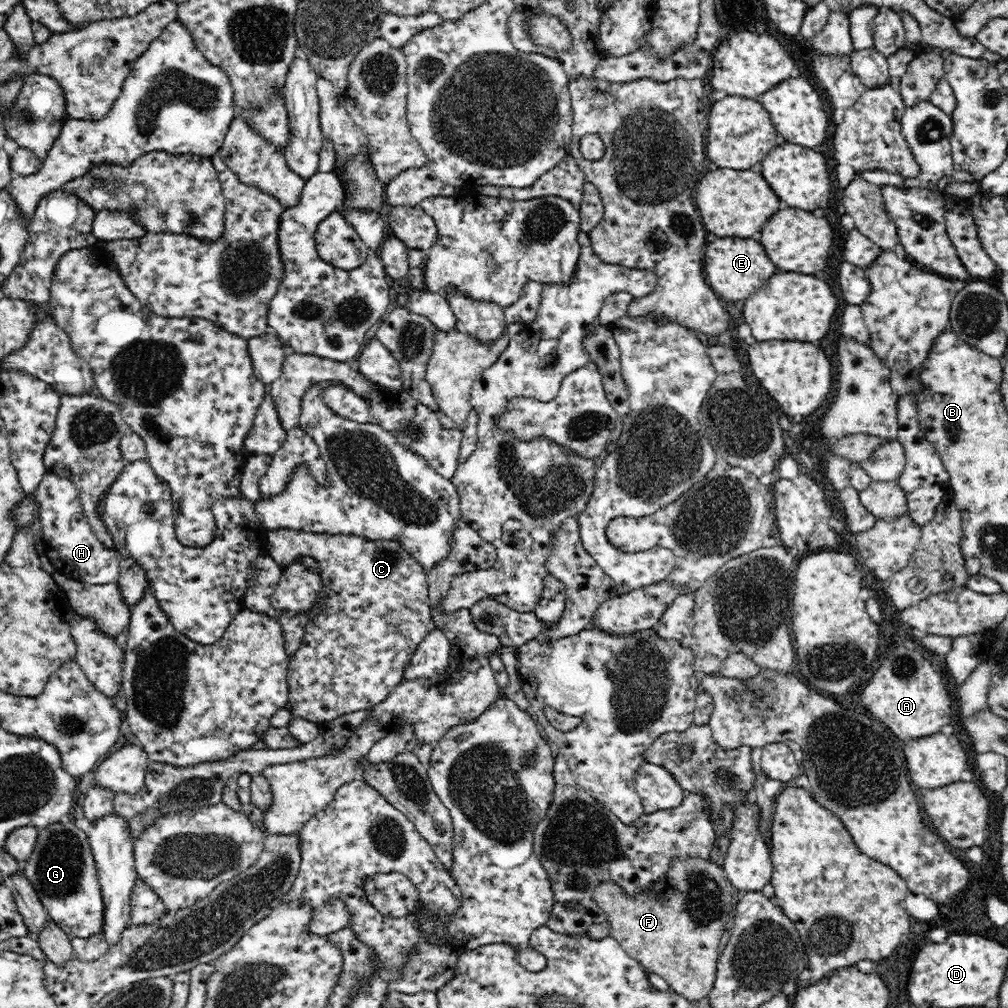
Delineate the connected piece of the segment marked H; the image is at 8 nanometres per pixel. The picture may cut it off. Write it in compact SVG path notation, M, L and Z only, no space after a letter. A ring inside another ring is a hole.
M48 472L31 497L37 502L41 524L42 546L54 562L55 572L71 577L72 580L88 584L110 584L118 580L120 554L98 540L92 532L79 499L76 485L68 478Z

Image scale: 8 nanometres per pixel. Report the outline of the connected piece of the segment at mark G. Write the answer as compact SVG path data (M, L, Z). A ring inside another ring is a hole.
M70 818L53 822L51 825L39 829L36 846L28 860L23 863L22 871L26 875L26 879L32 883L48 916L66 931L69 937L88 939L92 936L102 935L105 923L103 893L97 866L91 853L91 844L88 842L87 833L72 824Z

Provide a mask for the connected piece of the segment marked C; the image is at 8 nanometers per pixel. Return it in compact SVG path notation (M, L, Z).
M289 528L267 531L267 550L269 555L278 564L278 571L283 571L285 566L291 563L294 558L304 555L314 559L318 564L318 572L322 579L322 588L320 597L316 600L312 609L308 611L309 624L305 628L304 637L300 648L290 656L289 670L287 672L287 683L289 684L288 710L294 717L302 717L310 722L318 724L328 724L331 720L356 711L366 711L374 708L377 704L383 702L391 694L395 686L404 682L403 678L407 672L407 666L411 663L412 656L415 654L416 647L423 643L426 636L432 631L431 622L432 606L431 594L428 588L426 569L422 563L412 555L411 551L406 549L406 545L400 540L368 540L358 533L336 534L317 534L296 531Z

